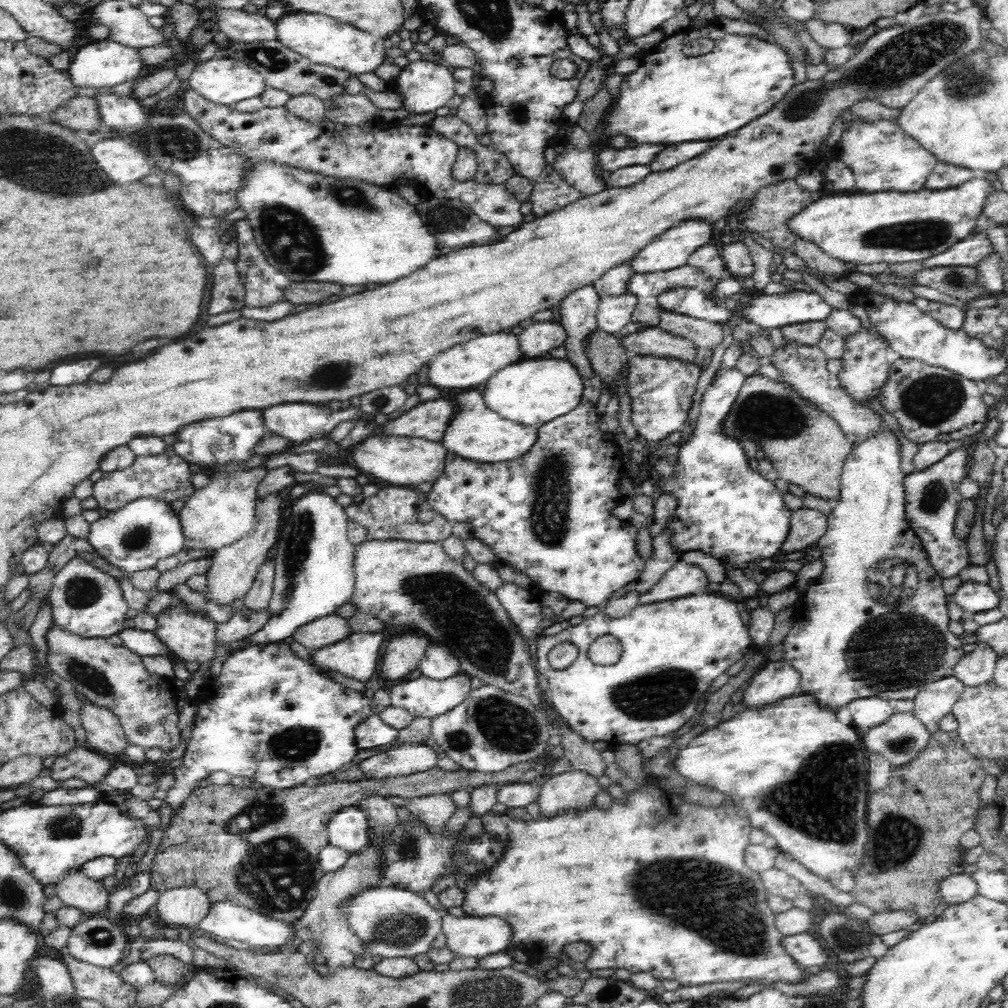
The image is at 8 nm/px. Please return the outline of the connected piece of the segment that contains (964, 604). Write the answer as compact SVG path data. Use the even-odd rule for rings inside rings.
M964 582L952 595L952 601L954 600L962 610L968 610L972 614L996 609L1000 605L1001 599L988 583Z

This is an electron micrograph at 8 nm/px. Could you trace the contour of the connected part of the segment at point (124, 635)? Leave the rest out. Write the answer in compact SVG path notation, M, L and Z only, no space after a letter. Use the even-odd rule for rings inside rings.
M136 628L124 629L117 634L126 648L142 656L162 656L168 658L171 662L175 662L174 653L169 649L169 646L164 644L154 631L141 631Z

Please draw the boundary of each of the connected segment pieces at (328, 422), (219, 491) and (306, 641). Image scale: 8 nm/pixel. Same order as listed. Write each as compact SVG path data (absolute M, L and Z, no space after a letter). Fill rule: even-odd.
M284 403L272 405L262 411L262 423L266 430L287 438L291 444L303 443L317 437L328 435L340 422L362 418L359 406L350 405L346 409L333 410L330 408L320 408L317 404Z
M264 466L249 470L230 469L229 474L220 472L218 478L208 480L208 484L195 489L184 500L184 506L179 513L186 539L185 549L211 549L216 552L251 532L255 524L256 486L266 476L267 471Z
M334 613L303 624L294 631L292 638L312 652L336 644L344 640L350 633L349 620Z

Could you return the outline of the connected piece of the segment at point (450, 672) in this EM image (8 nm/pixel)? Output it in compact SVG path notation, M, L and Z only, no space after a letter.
M431 643L420 660L418 670L421 675L432 680L446 680L460 671L458 658L442 644Z

